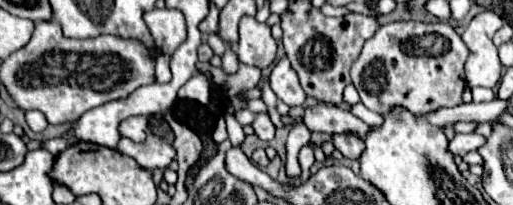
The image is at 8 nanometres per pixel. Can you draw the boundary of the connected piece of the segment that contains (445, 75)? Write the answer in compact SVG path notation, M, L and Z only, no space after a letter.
M389 22L381 26L373 38L369 38L351 68L351 80L357 88L361 102L379 114L385 114L393 106L403 106L413 114L429 114L439 108L453 108L463 104L465 72L463 64L469 50L457 32L445 24L423 24L423 22Z

